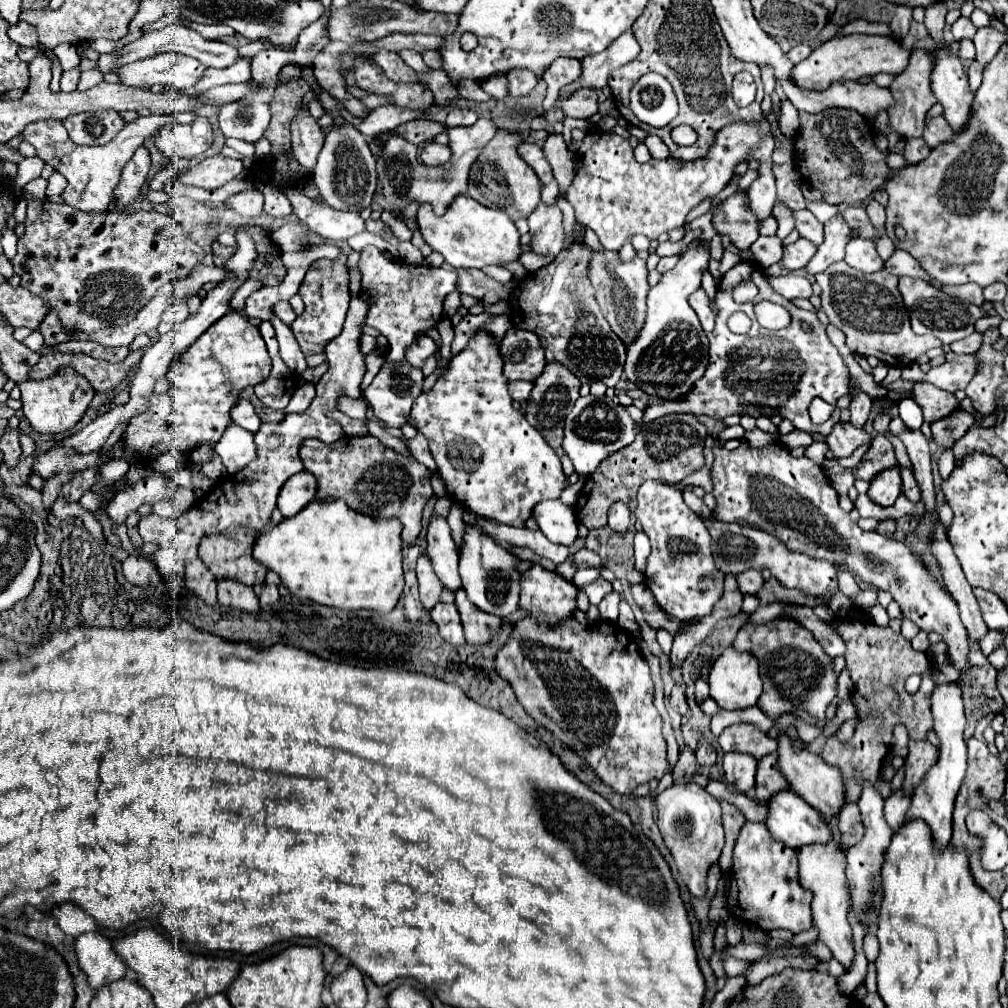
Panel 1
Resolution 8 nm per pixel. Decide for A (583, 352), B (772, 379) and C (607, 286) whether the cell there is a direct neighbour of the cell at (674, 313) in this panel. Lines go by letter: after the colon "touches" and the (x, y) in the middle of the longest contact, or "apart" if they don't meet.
A: touches (625, 360)
B: touches (697, 380)
C: touches (644, 318)

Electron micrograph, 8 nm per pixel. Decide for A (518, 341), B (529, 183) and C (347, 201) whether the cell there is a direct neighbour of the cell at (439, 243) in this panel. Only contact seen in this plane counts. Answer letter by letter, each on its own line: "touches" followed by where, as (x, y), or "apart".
A: apart
B: touches (491, 207)
C: apart

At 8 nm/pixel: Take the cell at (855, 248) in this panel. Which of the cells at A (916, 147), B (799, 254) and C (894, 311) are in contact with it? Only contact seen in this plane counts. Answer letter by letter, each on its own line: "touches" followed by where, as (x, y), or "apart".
A: apart
B: apart
C: touches (861, 270)

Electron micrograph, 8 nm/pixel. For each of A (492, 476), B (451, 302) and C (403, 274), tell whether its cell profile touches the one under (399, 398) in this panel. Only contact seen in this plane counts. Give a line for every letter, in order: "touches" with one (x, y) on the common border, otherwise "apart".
A: touches (413, 402)
B: apart
C: touches (394, 361)

